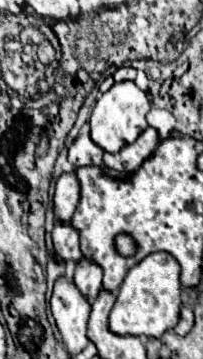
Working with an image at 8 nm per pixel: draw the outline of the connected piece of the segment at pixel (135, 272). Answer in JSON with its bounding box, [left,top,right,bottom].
[109,253,181,339]

